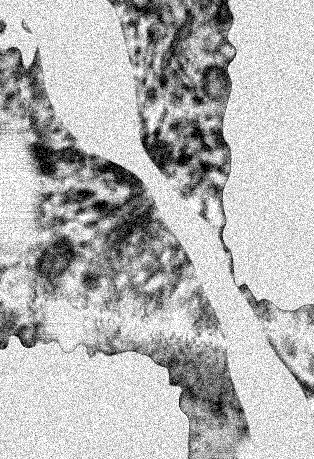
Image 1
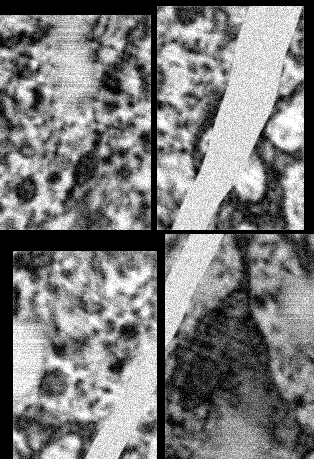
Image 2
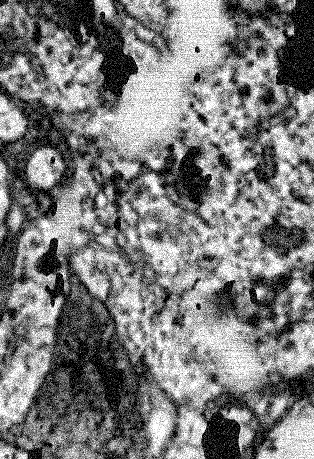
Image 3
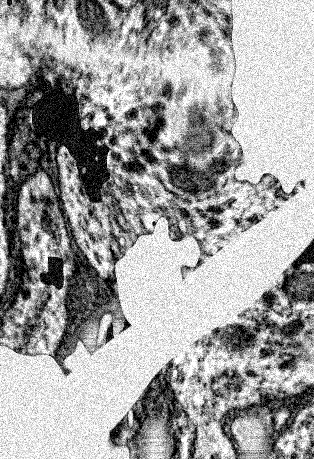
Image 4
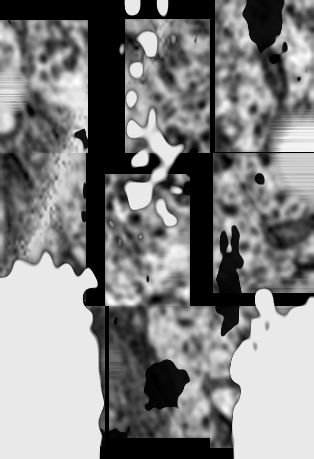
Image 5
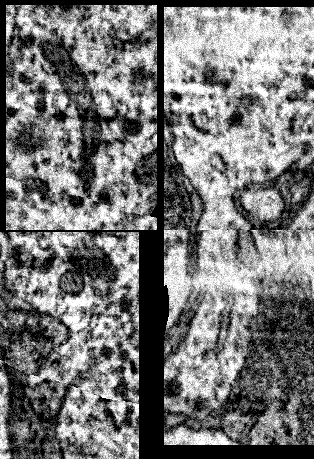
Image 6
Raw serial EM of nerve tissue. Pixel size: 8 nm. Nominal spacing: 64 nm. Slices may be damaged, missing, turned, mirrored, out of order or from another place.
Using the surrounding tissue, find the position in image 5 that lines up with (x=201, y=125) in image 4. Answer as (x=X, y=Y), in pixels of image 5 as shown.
(x=224, y=126)

